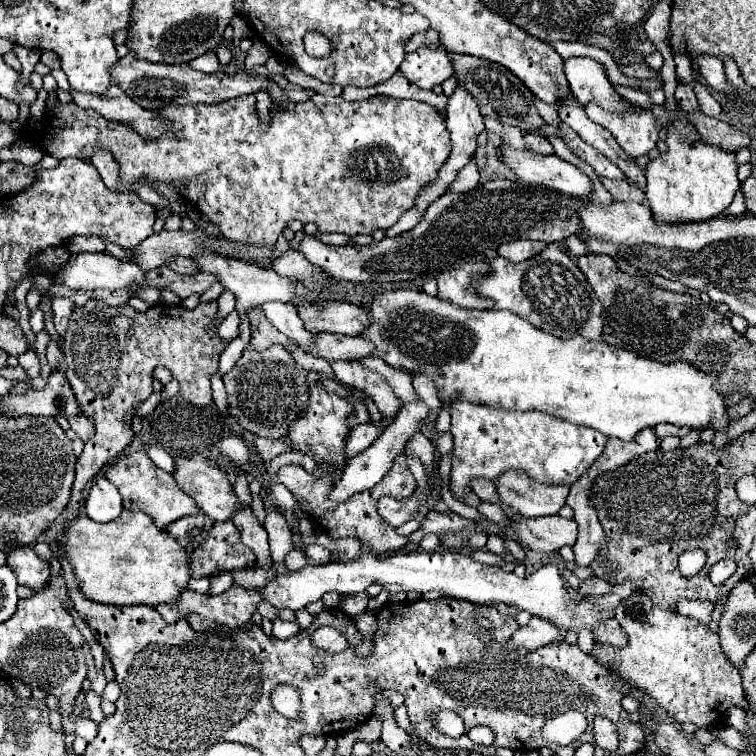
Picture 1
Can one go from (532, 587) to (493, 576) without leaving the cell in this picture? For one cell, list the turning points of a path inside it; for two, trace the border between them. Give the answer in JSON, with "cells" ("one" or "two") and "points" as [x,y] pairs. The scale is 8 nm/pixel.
{"cells":"one","points":[[513,585]]}

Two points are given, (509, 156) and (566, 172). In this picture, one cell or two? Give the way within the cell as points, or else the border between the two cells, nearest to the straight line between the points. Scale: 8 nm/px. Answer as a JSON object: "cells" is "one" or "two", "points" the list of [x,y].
{"cells":"one","points":[[566,171]]}

